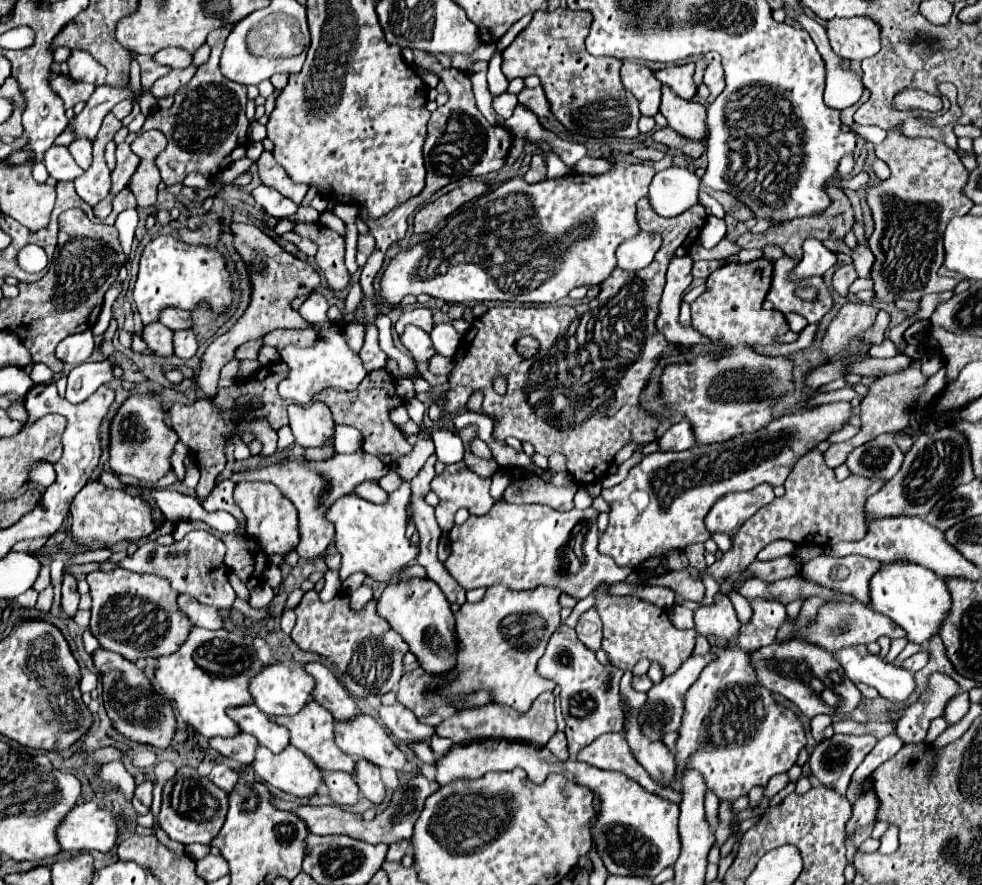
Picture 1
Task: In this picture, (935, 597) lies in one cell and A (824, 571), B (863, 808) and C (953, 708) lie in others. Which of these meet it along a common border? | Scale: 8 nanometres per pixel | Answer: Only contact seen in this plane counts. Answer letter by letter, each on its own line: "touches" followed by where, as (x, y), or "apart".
A: touches (869, 584)
B: apart
C: apart

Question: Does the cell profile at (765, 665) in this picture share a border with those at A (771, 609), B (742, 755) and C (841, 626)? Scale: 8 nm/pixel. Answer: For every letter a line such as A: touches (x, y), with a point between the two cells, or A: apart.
A: touches (760, 646)
B: touches (756, 677)
C: touches (813, 644)

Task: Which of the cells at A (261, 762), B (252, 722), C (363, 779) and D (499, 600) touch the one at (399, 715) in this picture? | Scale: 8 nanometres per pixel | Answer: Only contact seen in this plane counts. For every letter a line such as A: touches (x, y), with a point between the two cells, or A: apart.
A: apart
B: apart
C: apart
D: touches (415, 715)

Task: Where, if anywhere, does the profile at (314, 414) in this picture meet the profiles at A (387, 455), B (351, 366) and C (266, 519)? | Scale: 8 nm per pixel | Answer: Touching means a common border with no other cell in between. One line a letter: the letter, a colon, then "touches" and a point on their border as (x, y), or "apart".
A: touches (327, 406)
B: touches (301, 403)
C: apart

